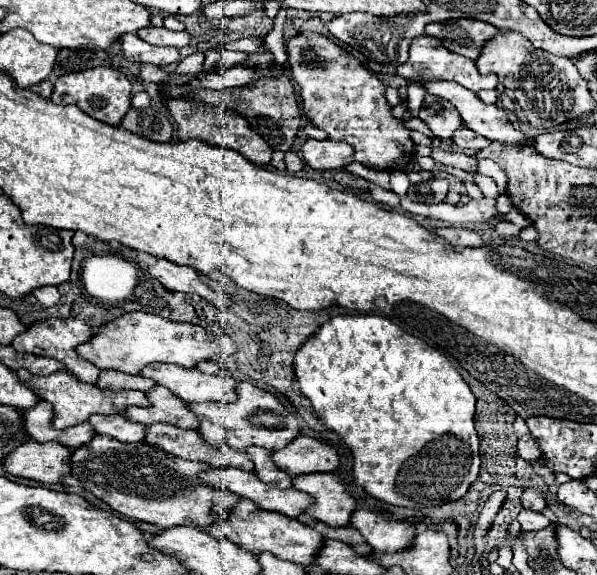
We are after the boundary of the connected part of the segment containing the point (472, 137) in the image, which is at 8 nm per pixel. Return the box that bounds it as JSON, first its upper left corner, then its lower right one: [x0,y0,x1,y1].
[453,128,491,150]

